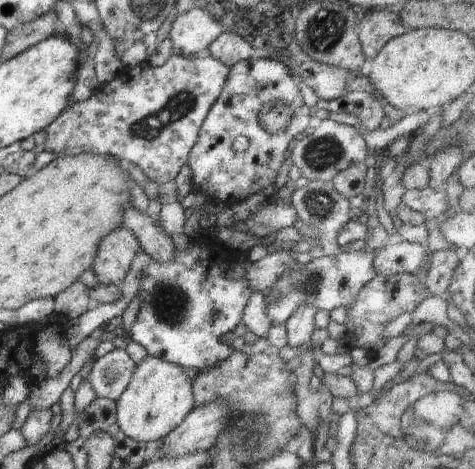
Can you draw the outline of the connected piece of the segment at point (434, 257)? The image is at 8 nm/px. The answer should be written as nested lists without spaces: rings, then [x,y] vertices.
[[[449,248],[431,254],[431,263],[423,281],[431,296],[442,297],[447,294],[454,270],[459,266],[456,249]]]

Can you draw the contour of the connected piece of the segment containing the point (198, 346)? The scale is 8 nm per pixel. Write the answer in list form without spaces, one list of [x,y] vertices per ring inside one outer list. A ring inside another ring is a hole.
[[[208,231],[206,234],[192,236],[188,242],[185,248],[174,248],[172,260],[168,262],[153,260],[140,272],[135,297],[139,297],[141,302],[136,320],[132,324],[131,340],[140,344],[140,347],[143,347],[151,356],[164,358],[184,369],[194,368],[202,372],[216,367],[216,364],[224,362],[232,354],[234,349],[225,338],[228,334],[234,335],[237,325],[242,322],[244,306],[250,300],[253,291],[248,288],[245,277],[234,279],[232,272],[226,269],[226,264],[232,260],[238,262],[238,258],[241,258],[247,261],[247,253],[236,256],[228,252],[224,244]]]

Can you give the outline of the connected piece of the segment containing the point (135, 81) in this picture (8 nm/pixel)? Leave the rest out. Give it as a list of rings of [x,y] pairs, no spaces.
[[[172,54],[162,66],[157,66],[155,68],[149,63],[149,60],[138,64],[138,66],[134,66],[134,68],[126,67],[121,75],[118,74],[114,80],[108,82],[105,86],[99,85],[98,89],[94,91],[94,94],[92,94],[88,100],[84,100],[84,102],[74,101],[72,108],[67,106],[60,116],[44,130],[44,136],[46,136],[46,140],[44,140],[44,150],[47,151],[48,155],[53,152],[54,154],[57,154],[58,157],[74,156],[84,153],[96,154],[98,156],[118,156],[118,158],[126,160],[129,164],[132,163],[139,166],[142,173],[150,178],[150,180],[158,183],[158,185],[173,181],[176,179],[176,176],[178,176],[178,172],[180,172],[182,166],[188,163],[190,152],[196,145],[201,125],[204,123],[206,116],[208,116],[210,108],[212,108],[214,102],[218,100],[218,96],[222,93],[229,72],[230,67],[226,66],[226,64],[222,64],[218,58],[214,58],[214,56],[211,55],[206,56],[205,58],[185,58],[178,56],[178,54]]]

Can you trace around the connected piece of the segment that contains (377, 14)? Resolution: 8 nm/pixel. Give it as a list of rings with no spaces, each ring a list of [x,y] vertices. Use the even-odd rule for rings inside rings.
[[[390,9],[368,11],[358,22],[358,35],[365,59],[373,60],[392,38],[409,32],[402,24],[399,14]]]

